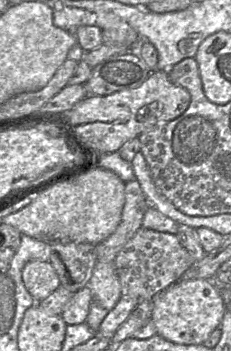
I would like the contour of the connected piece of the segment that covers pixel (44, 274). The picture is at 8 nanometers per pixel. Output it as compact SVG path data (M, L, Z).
M33 260L26 263L22 270L22 280L37 302L47 298L61 286L57 272L47 261Z

